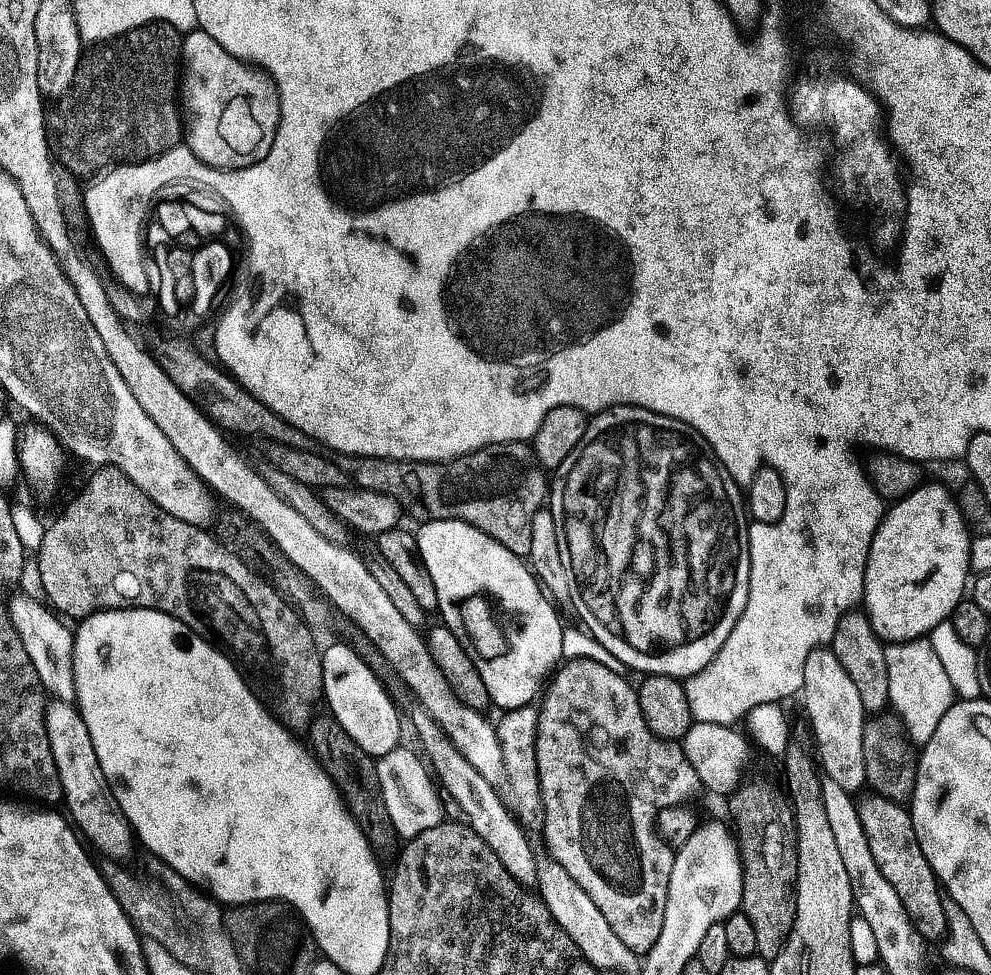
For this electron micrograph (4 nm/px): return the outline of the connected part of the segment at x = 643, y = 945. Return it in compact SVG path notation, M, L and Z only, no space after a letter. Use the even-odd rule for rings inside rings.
M570 660L561 663L557 667L546 691L542 696L542 703L539 705L540 723L536 728L536 756L537 756L537 778L541 790L541 798L545 806L545 818L542 825L544 840L548 843L548 848L552 851L551 859L564 867L564 872L574 878L578 886L589 896L596 896L594 902L598 910L608 912L606 921L610 922L615 934L621 940L628 940L628 945L632 944L630 951L633 954L647 954L658 942L662 934L662 926L666 922L666 906L668 905L668 887L670 878L674 874L677 853L672 852L672 848L664 840L677 840L683 842L689 840L692 835L688 833L688 828L692 828L692 796L696 796L696 783L702 780L701 773L688 763L687 755L679 743L661 740L652 732L651 726L643 716L640 705L640 692L626 684L619 676L617 669L608 669L592 660ZM652 852L660 852L656 860L664 860L664 864L652 864L652 868L640 868L640 856L652 856Z

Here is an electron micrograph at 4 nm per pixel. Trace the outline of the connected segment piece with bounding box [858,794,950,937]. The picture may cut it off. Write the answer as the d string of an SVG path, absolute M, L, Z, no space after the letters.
M879 794L869 795L869 800L860 804L858 819L868 839L870 854L878 866L883 883L894 890L900 905L908 912L921 936L928 932L941 932L944 937L949 934L950 916L944 913L945 897L942 885L936 879L930 862L918 842L912 813L907 807L899 808L899 803Z

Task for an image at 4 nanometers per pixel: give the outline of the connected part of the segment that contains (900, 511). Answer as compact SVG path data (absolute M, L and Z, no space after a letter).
M929 483L916 492L903 497L893 510L887 513L884 523L872 543L872 553L868 555L868 569L864 583L863 607L873 631L881 641L899 646L923 641L931 637L932 631L941 624L951 621L956 608L965 599L964 587L969 587L970 561L973 537L968 536L970 525L962 515L961 505L940 484Z

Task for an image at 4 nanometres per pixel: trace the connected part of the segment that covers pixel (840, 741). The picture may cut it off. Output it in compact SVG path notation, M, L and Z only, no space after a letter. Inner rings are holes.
M831 650L810 654L804 667L804 690L802 701L820 747L818 764L823 775L828 776L844 792L860 792L868 784L866 754L864 753L864 726L866 713L858 686L850 682L850 674ZM828 775L828 776L827 776Z

